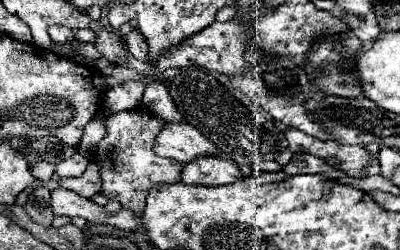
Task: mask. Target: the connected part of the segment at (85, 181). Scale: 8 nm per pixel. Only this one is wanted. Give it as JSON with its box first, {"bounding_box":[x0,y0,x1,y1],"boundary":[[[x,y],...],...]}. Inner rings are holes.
{"bounding_box":[59,161,101,198],"boundary":[[[90,161],[85,173],[81,177],[77,177],[77,179],[59,179],[59,185],[63,189],[75,191],[81,197],[92,198],[100,191],[101,187],[98,164],[95,161]]]}

